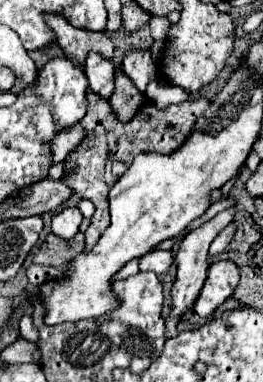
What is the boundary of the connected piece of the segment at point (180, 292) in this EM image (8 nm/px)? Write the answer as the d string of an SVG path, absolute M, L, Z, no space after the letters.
M230 208L230 210L222 210L218 216L214 216L212 220L204 222L200 228L192 230L190 234L184 236L184 240L180 242L180 248L176 252L176 266L178 266L178 276L176 276L176 282L174 282L174 288L172 288L172 312L170 316L172 318L182 318L188 310L192 310L194 302L198 300L200 296L200 290L204 286L204 280L206 280L206 272L208 272L208 248L210 248L210 242L218 236L218 232L222 228L226 228L232 220L234 220L234 214L236 214L236 208Z

